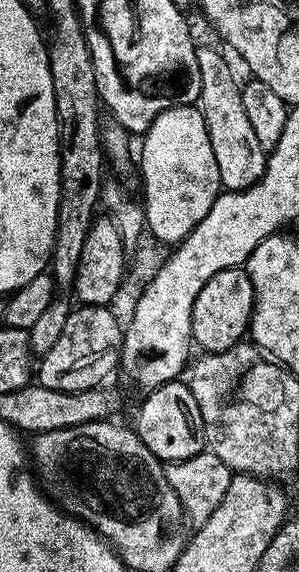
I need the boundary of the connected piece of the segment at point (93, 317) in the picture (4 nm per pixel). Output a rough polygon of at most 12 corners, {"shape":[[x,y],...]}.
{"shape":[[108,306],[69,311],[38,383],[81,392],[105,383],[124,334]]}

